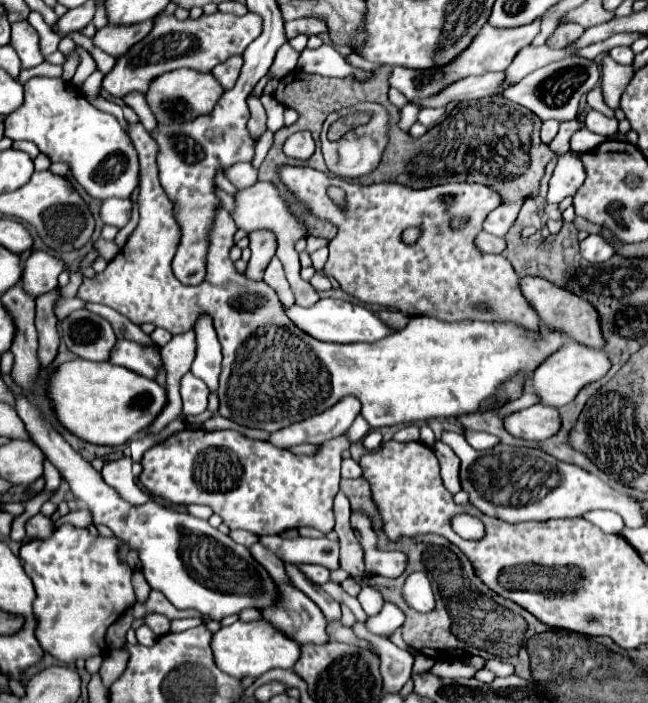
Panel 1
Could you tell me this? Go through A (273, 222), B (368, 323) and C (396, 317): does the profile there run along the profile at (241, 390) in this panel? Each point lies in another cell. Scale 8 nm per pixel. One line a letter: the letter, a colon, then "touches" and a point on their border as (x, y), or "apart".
A: touches (234, 221)
B: touches (332, 341)
C: touches (405, 325)

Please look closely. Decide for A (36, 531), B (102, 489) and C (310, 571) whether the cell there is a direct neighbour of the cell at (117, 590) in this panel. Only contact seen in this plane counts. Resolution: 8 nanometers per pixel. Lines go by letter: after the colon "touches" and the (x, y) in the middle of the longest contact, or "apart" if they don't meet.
A: touches (44, 538)
B: touches (120, 539)
C: apart

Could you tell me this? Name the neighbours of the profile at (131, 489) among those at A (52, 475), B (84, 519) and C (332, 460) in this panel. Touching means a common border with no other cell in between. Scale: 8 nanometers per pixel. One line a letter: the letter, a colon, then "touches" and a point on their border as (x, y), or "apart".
A: apart
B: apart
C: touches (142, 487)

